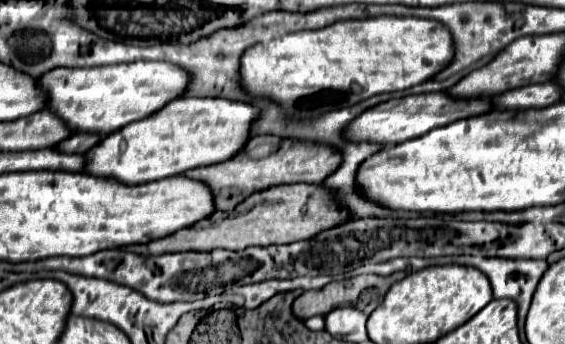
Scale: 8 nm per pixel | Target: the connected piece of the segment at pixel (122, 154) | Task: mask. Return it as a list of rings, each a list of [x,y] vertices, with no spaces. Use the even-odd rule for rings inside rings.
[[[180,97],[146,119],[134,121],[124,129],[110,133],[94,149],[86,153],[86,173],[100,177],[116,177],[126,185],[140,185],[170,175],[186,173],[200,165],[228,161],[250,137],[250,129],[260,109],[228,99],[192,99]]]

